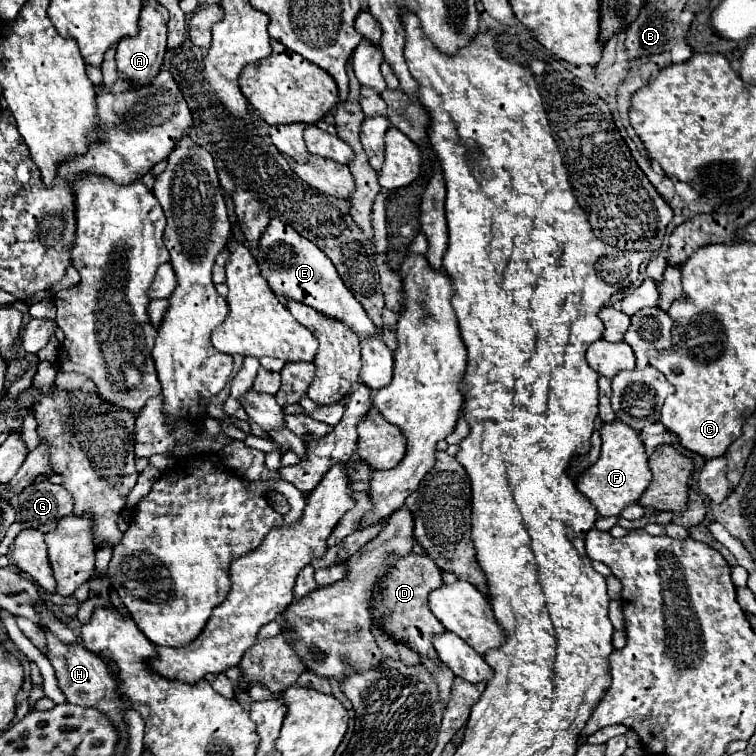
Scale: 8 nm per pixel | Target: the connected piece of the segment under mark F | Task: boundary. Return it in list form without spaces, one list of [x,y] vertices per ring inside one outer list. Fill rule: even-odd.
[[[620,421],[604,423],[600,427],[600,435],[602,435],[600,457],[592,467],[580,473],[576,485],[588,499],[592,499],[600,517],[612,515],[618,517],[624,507],[640,499],[640,495],[644,493],[644,489],[652,479],[652,473],[648,467],[648,457],[644,453],[644,443],[640,441],[638,433],[632,427],[622,425]]]

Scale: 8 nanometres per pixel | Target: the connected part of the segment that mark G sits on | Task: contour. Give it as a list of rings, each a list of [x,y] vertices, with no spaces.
[[[48,479],[34,483],[20,493],[20,519],[26,527],[50,533],[56,523],[72,513],[72,497],[62,485],[54,485]]]

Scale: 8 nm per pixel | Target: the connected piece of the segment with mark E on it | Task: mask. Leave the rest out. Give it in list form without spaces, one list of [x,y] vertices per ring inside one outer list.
[[[272,219],[266,231],[260,235],[260,243],[254,257],[260,267],[260,275],[268,281],[270,289],[280,299],[294,299],[320,311],[322,315],[338,319],[340,323],[350,327],[356,335],[360,335],[360,339],[378,335],[378,327],[370,321],[362,305],[348,291],[338,271],[334,269],[332,261],[314,243],[298,235],[290,225],[282,223],[280,219]]]

